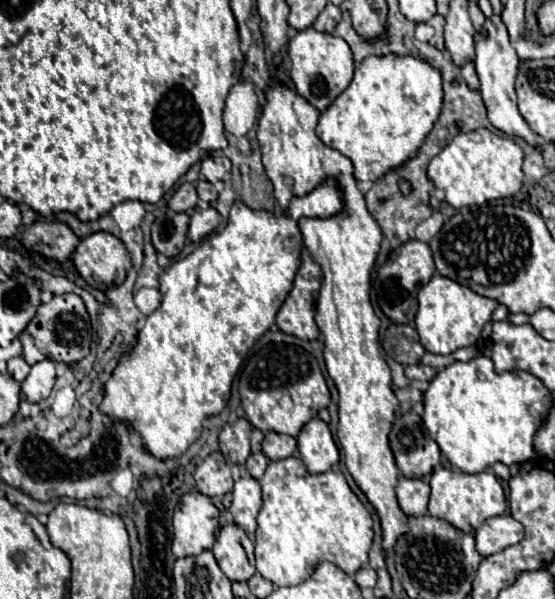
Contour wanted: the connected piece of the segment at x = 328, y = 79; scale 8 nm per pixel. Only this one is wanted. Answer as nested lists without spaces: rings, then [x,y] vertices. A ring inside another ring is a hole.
[[[313,27],[297,31],[297,35],[289,39],[287,53],[291,61],[289,75],[295,85],[295,91],[319,111],[325,111],[335,101],[335,97],[345,91],[345,87],[353,79],[351,49],[341,37],[335,37],[331,33],[319,33]]]

